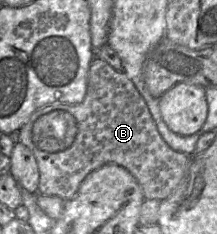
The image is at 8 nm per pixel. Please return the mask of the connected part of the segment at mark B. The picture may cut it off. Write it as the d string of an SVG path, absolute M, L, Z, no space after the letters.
M94 57L90 64L87 90L83 101L77 105L51 104L36 110L30 116L29 120L17 132L17 139L19 142L26 145L32 151L37 161L37 165L39 168L38 194L57 196L65 201L75 196L80 184L90 172L100 168L101 166L107 163L115 163L129 171L140 185L145 200L163 200L167 198L180 184L180 182L186 174L187 168L191 160L191 156L174 151L163 140L145 100L143 99L139 91L136 89L132 81L126 76L126 74L123 71L114 70L107 62L98 57Z

